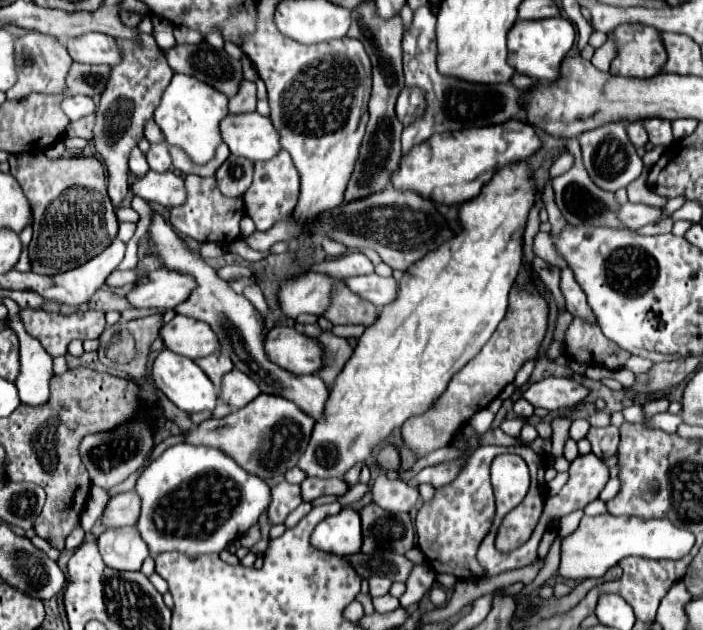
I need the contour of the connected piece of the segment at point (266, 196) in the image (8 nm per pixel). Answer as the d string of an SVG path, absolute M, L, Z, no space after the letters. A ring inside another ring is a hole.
M278 151L268 161L258 161L254 167L254 183L244 193L246 203L246 215L256 223L258 231L268 231L278 219L286 217L298 203L298 191L300 191L300 175L288 155L288 151Z

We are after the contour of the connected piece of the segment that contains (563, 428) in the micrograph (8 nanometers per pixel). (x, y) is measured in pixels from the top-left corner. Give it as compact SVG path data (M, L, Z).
M556 417L552 421L552 455L554 457L562 455L562 447L568 439L568 427L570 427L570 421L566 417Z

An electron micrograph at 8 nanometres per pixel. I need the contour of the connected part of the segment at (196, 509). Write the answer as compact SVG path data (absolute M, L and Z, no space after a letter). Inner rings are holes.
M188 443L172 445L150 461L140 473L134 491L142 501L136 529L146 541L150 555L164 551L178 551L190 557L220 553L256 525L270 503L266 481L244 473L222 451Z

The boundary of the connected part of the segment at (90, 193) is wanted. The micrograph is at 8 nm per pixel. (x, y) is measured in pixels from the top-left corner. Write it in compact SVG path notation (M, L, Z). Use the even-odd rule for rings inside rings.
M18 153L10 155L8 163L10 175L20 183L34 213L34 237L30 243L30 261L34 273L56 275L80 267L82 263L100 255L116 239L118 219L106 193L104 167L96 157L62 157L52 161L44 153Z

